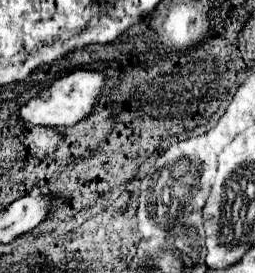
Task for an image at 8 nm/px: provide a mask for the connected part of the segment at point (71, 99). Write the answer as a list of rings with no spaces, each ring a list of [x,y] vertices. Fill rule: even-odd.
[[[77,69],[61,79],[57,79],[51,87],[43,89],[39,95],[31,97],[17,113],[17,117],[31,125],[45,125],[45,127],[67,127],[75,125],[83,117],[87,117],[93,111],[93,105],[97,101],[97,95],[101,93],[101,87],[105,83],[105,75],[95,71],[83,71]]]

